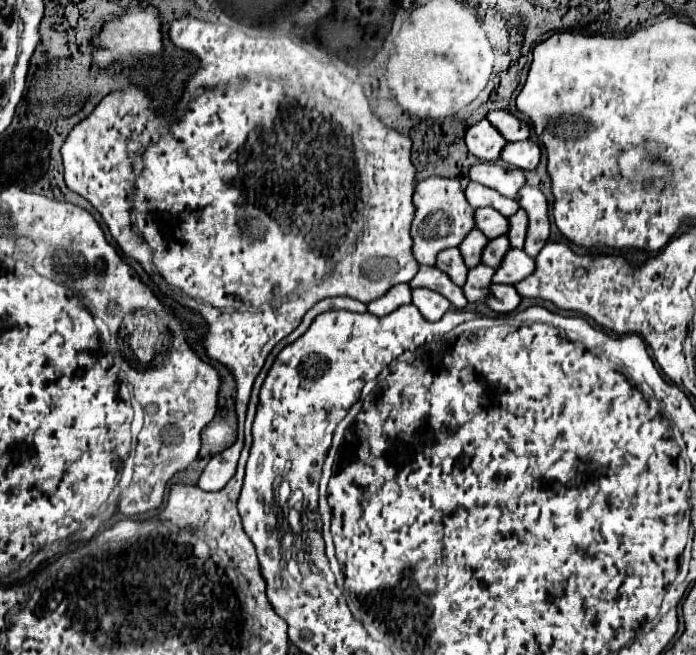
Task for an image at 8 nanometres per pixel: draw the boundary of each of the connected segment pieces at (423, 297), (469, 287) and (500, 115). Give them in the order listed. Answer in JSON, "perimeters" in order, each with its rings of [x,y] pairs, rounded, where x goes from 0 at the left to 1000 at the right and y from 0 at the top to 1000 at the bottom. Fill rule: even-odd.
{"perimeters":[[[[595,440],[592,461],[603,473],[603,479],[618,492],[632,489],[647,470],[647,461],[635,449],[629,449],[624,443],[612,443],[612,440]]],[[[690,403],[684,409],[678,409],[672,415],[672,427],[670,437],[664,437],[672,461],[695,461],[704,449],[704,434],[707,434],[707,421],[710,421],[710,409]]],[[[710,168],[701,174],[701,183],[718,198],[718,205],[730,217],[744,217],[744,214],[761,211],[761,192],[753,183],[736,177],[730,168]]]]}

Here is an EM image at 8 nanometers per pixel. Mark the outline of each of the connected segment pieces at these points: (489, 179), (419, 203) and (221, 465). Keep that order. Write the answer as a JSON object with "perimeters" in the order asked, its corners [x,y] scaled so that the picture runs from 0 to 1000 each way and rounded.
{"perimeters":[[[[690,247],[690,250],[678,253],[675,275],[704,284],[704,287],[716,290],[721,299],[736,302],[736,305],[744,305],[744,293],[756,281],[750,260],[730,256],[718,247]]],[[[618,269],[598,281],[595,293],[598,333],[592,339],[592,363],[595,363],[595,391],[609,406],[626,406],[626,391],[641,382],[661,376],[667,363],[681,351],[681,318],[672,311],[667,290],[655,272]]],[[[345,660],[342,672],[336,681],[330,681],[333,687],[322,687],[316,693],[307,696],[305,705],[296,708],[287,733],[284,733],[284,745],[290,748],[319,748],[325,742],[325,736],[336,727],[339,721],[339,708],[342,708],[342,699],[345,699],[345,684],[351,681],[351,663]]]]}

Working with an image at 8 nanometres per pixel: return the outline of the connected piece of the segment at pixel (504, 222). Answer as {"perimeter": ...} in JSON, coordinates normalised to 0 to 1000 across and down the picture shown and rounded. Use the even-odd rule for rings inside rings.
{"perimeter":[[[687,318],[684,321],[684,339],[687,339],[687,348],[704,363],[716,363],[721,357],[730,357],[733,351],[733,339],[727,330],[721,330],[716,321],[710,318]]]}

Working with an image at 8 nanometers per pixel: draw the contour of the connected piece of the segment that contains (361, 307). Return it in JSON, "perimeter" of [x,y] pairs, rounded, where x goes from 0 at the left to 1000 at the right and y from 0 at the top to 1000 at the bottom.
{"perimeter":[[[491,452],[491,455],[468,455],[468,458],[457,461],[457,464],[437,482],[434,495],[405,522],[405,528],[420,525],[422,519],[428,519],[428,513],[434,513],[434,510],[443,504],[443,498],[448,495],[448,489],[451,489],[457,479],[471,476],[471,473],[477,473],[477,470],[480,470],[480,473],[500,473],[500,476],[526,476],[526,464],[520,464],[520,461],[509,458],[509,455],[497,455],[497,452]]]}

